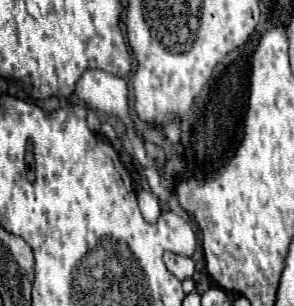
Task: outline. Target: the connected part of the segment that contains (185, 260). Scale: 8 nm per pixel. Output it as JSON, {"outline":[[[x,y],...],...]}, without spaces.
{"outline":[[[165,253],[163,255],[167,269],[173,273],[179,281],[192,278],[195,272],[195,264],[189,257],[179,257],[175,253]]]}

